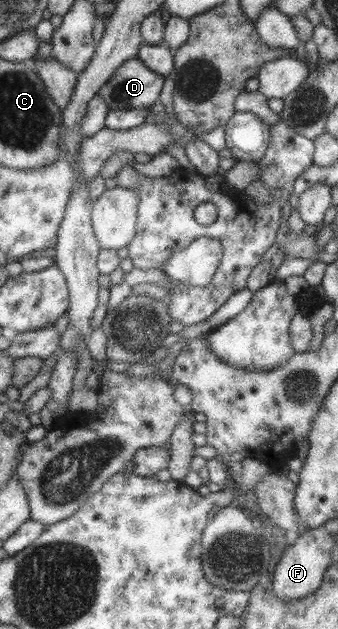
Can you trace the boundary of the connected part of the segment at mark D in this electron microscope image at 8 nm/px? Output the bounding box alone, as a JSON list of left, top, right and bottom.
[99,58,165,111]

